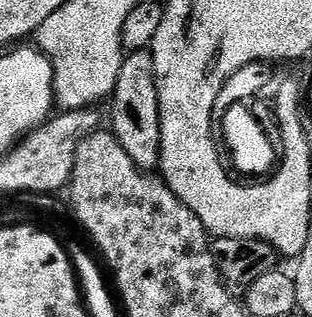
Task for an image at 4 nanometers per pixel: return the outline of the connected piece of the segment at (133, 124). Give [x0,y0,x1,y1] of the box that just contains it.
[108,50,162,172]

